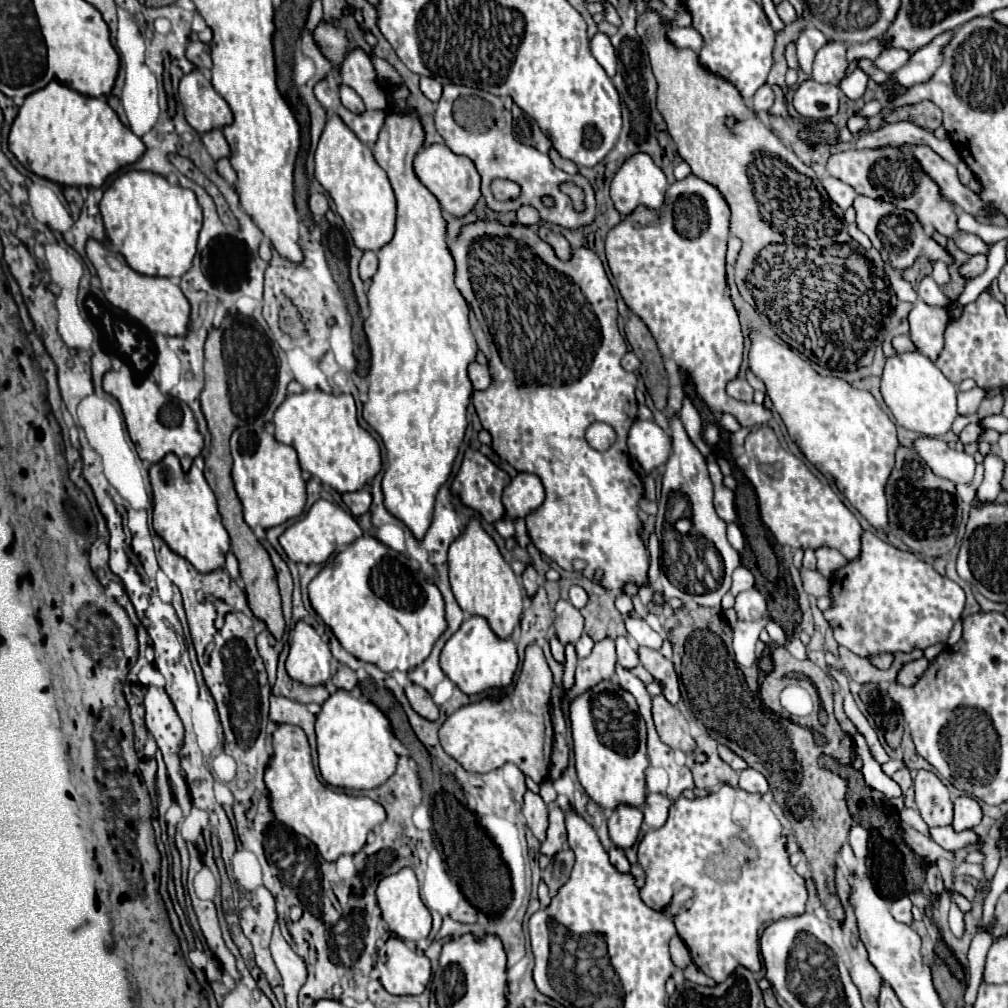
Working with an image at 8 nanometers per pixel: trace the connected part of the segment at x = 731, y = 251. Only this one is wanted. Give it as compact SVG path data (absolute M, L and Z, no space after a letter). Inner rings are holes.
M730 236L728 238L728 254L726 254L726 262L728 264L734 264L736 262L740 248L742 248L742 240L738 240L736 236Z

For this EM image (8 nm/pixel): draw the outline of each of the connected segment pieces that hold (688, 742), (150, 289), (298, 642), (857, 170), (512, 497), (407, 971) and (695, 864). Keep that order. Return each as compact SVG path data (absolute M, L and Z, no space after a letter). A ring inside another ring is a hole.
M662 694L652 698L652 714L654 714L658 736L664 744L670 744L670 748L682 752L692 752L696 748L696 742L690 736L688 720L678 710L678 706L670 704Z
M88 240L86 254L88 254L90 262L94 264L96 274L102 282L102 292L112 306L124 310L126 314L130 314L132 318L142 322L142 326L146 326L152 334L164 334L164 336L184 336L186 334L190 304L178 284L174 284L170 278L138 274L128 264L124 264L120 270L112 270L106 262L108 250L98 240Z
M298 622L290 636L292 642L286 658L288 676L304 686L322 686L332 674L328 644L306 622Z
M882 146L876 150L842 150L830 156L828 160L828 174L850 184L858 194L868 198L880 198L896 208L910 210L918 216L918 222L922 226L932 226L936 232L940 232L946 238L952 238L960 250L966 254L984 254L988 252L988 246L982 242L980 236L962 232L958 228L958 214L954 204L950 204L942 194L938 184L922 172L922 166L918 160L914 160L912 152L902 152L898 146Z
M518 472L516 478L504 488L502 502L508 518L526 518L544 500L544 488L538 476L528 472Z
M390 936L388 942L383 948L385 954L378 954L375 968L380 974L379 980L382 986L396 996L404 996L404 994L422 994L426 984L430 982L430 960L416 950L410 950L400 938Z
M722 784L716 792L704 796L704 798L688 800L688 798L680 796L670 806L670 814L668 814L666 824L658 830L646 832L638 844L638 864L646 872L646 882L640 888L640 896L648 906L660 910L662 906L668 904L668 898L672 898L672 894L684 886L698 890L692 906L688 910L684 910L682 914L678 914L674 918L674 924L676 924L678 936L684 940L684 944L688 946L688 950L692 954L692 962L706 976L710 976L716 982L726 980L736 970L736 966L746 966L748 970L758 972L762 966L760 952L756 948L758 930L764 928L766 924L770 924L772 920L778 920L782 916L798 916L806 910L806 898L808 898L806 886L804 886L802 876L798 876L796 870L788 862L788 852L784 848L786 838L780 832L782 832L780 820L770 810L770 806L762 800L760 794L750 794L750 792L744 792L740 788L732 788L728 784ZM740 834L748 836L748 840L756 848L756 858L746 860L742 864L738 880L734 880L734 882L712 880L704 872L706 860L710 856L722 854L730 846L730 842L734 838L738 838Z

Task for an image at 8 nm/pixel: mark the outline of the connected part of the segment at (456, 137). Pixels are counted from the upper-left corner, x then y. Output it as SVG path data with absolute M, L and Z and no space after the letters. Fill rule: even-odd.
M446 84L442 98L436 106L436 130L440 132L440 136L444 138L446 146L452 152L464 154L476 164L476 168L482 176L482 194L486 196L488 208L492 208L496 212L510 212L510 210L518 210L522 204L530 204L540 212L544 222L560 224L564 228L578 228L578 226L590 224L594 220L596 202L594 202L594 190L592 190L590 182L580 174L570 176L570 174L558 170L550 162L548 154L542 154L536 148L524 146L518 140L514 140L512 138L512 116L496 96L490 96L486 92L482 92L478 96L478 94L474 94L474 88ZM498 118L504 120L502 128L496 126ZM496 178L508 178L508 180L516 182L522 188L520 196L516 200L506 200L506 202L496 200L490 190L490 184ZM564 182L574 182L576 186L580 186L584 190L584 212L576 212L570 196L566 196L560 190L560 186ZM548 194L554 200L554 204L550 208L542 202L542 198Z

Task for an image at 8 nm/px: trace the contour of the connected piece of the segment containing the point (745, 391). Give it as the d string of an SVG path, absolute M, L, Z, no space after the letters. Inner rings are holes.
M734 378L726 384L726 392L728 396L736 398L736 400L742 400L742 402L752 402L752 386L744 380L744 378Z

